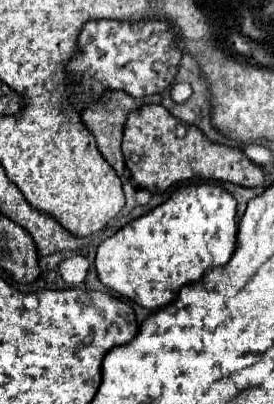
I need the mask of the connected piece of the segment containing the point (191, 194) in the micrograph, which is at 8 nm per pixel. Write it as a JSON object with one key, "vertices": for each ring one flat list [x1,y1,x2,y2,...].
{"vertices":[[218,184,180,186,164,204,132,220,98,246,94,262,98,278,138,306,158,310,172,302,182,286,200,282,206,270,230,262,236,228,236,202,228,190]]}

